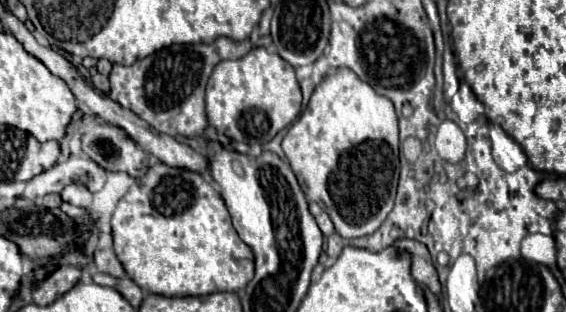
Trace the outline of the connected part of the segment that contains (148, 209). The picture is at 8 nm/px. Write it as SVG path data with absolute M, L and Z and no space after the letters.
M162 162L152 164L150 170L142 178L136 178L134 184L130 186L130 190L122 196L122 200L118 202L114 216L112 216L112 236L114 236L114 250L116 250L116 256L120 258L120 264L124 266L126 274L142 288L142 292L152 292L152 294L162 294L162 296L204 296L204 294L212 294L212 292L238 292L238 290L244 290L244 286L252 280L252 274L254 274L254 262L252 262L254 254L236 234L230 214L228 214L228 208L224 206L224 200L220 198L214 184L210 180L204 180L204 176L198 172L170 168Z

